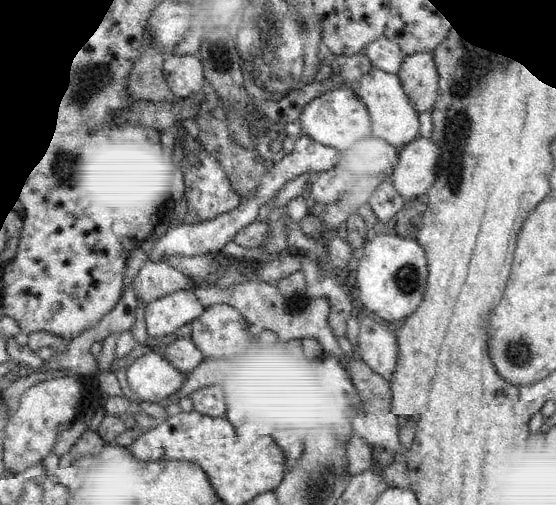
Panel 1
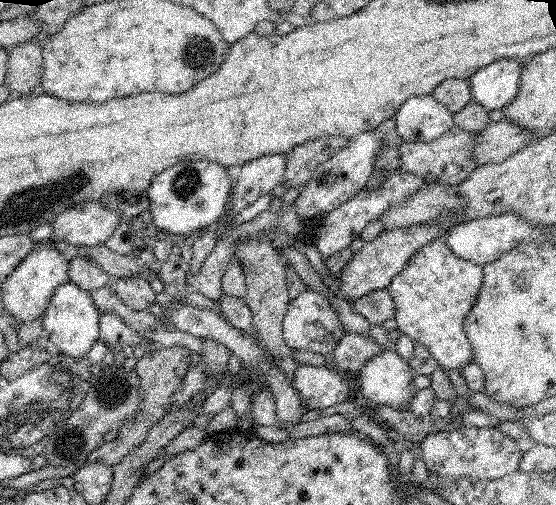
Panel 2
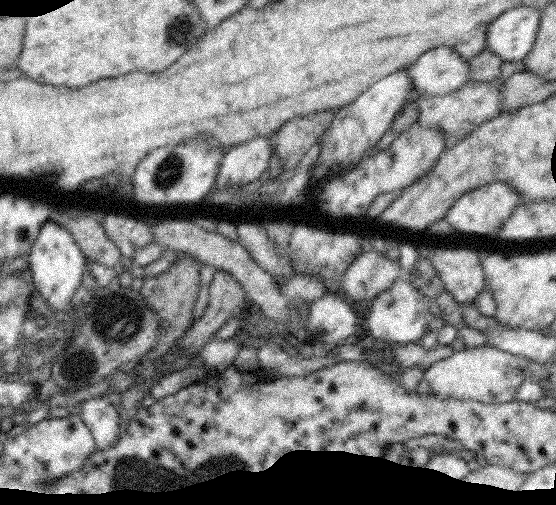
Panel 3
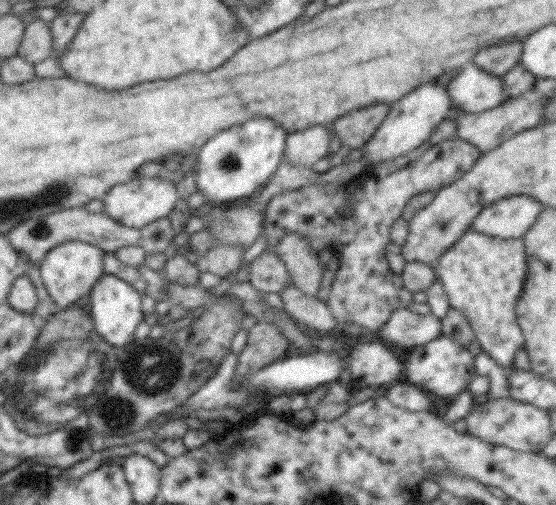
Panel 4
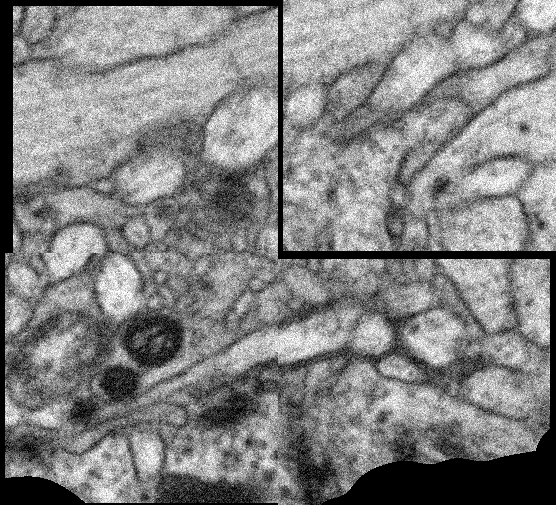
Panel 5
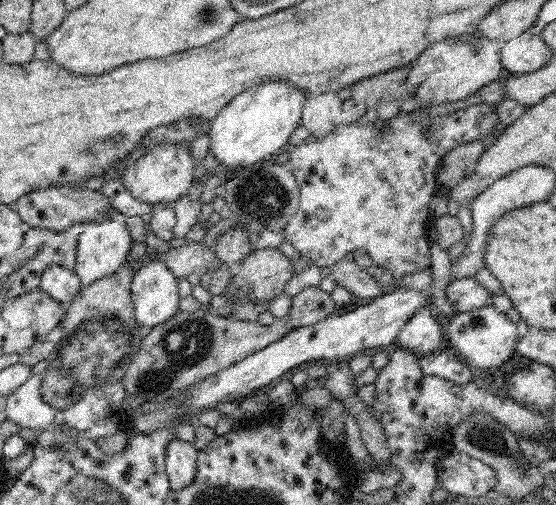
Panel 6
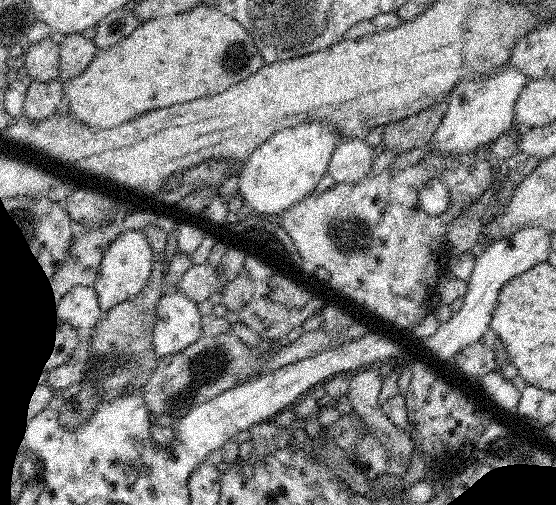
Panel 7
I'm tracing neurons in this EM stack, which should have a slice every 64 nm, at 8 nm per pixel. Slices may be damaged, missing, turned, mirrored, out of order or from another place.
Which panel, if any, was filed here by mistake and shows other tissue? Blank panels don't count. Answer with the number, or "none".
none

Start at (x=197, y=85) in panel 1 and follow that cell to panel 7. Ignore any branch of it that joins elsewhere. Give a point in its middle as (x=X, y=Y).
(x=204, y=484)

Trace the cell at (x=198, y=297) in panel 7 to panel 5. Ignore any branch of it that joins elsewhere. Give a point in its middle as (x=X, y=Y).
(x=163, y=258)

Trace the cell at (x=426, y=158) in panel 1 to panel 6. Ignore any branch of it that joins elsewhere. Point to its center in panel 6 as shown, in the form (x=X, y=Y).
(x=160, y=177)

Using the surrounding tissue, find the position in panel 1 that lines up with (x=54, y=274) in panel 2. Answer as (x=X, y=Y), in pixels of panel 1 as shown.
(x=382, y=125)

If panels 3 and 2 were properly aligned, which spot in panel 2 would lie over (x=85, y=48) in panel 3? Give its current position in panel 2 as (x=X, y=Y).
(x=101, y=69)

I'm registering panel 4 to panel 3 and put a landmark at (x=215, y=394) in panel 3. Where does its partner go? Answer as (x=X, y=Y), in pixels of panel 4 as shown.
(x=251, y=438)

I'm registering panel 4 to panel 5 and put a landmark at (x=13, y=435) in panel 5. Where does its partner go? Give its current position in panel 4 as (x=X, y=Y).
(x=10, y=462)

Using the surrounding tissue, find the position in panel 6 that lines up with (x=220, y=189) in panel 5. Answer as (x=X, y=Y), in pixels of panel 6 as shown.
(x=248, y=184)

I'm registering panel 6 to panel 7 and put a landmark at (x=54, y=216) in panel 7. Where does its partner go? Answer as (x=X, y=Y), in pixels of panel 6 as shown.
(x=3, y=213)

